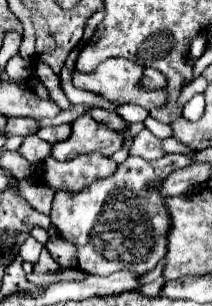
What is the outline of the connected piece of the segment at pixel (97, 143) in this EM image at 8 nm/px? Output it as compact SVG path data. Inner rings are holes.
M80 116L72 124L72 136L66 144L60 144L52 150L52 158L72 160L78 154L98 152L102 156L110 156L124 146L124 136L112 130L108 124L102 124L90 116Z

